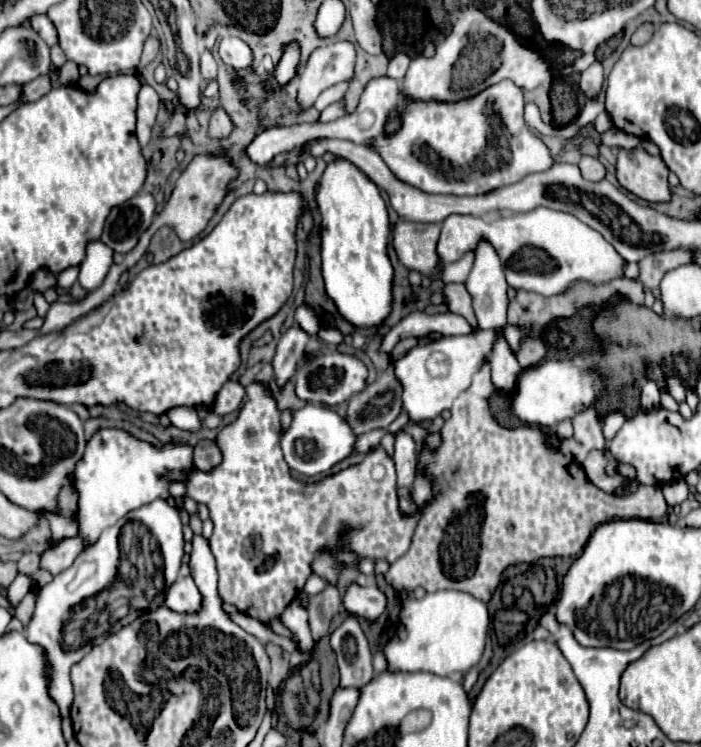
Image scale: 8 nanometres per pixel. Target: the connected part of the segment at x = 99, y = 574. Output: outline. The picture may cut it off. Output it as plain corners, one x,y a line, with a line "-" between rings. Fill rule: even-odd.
117,522
115,526
103,530
97,544
89,546
71,568
57,574
47,586
39,588
37,606
31,616
31,622
27,624
27,640
33,644
41,644
47,652
47,660
53,668
49,696
57,702
61,716
69,716
71,704
73,704
73,684
69,680
69,672
77,660
81,660
93,646
95,640
105,638
107,634
121,630
125,624
131,624
137,620
143,612
131,610
123,620
115,620
113,624
97,624
99,620
83,620
83,602
91,596
97,596
103,588
109,588
115,580
117,568
119,568
119,530
123,522

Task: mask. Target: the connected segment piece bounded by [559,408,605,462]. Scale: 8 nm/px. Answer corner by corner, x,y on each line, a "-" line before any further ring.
587,408
573,418
575,434
571,440
563,440
559,452
563,456
571,456
577,462
585,462
591,450
603,450
605,438
601,432
601,418
595,408

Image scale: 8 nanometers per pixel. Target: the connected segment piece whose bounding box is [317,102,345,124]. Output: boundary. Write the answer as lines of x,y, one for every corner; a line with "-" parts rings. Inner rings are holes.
341,102
341,104
331,104
331,106
327,106
321,114
319,114
319,120
317,122
321,122
321,124
327,124
327,122
333,122
333,120
337,120
337,118
341,118
345,112
343,112
343,108
345,108
345,104

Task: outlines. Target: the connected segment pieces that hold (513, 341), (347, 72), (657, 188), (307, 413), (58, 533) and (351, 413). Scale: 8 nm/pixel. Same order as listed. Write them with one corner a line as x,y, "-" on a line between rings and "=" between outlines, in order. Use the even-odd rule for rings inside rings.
507,326
507,328
505,328
505,338
507,338
507,342
509,342
509,346
511,346
513,352
517,352
517,346
519,346
521,336
525,336
523,330
519,330
519,328
515,328
515,326
=
335,40
329,46
317,48
309,54
307,64
299,70
297,102
301,108
311,108
317,96
343,80
353,78
355,46
349,40
=
621,148
617,154
617,180
619,180
619,184
643,200
667,202
671,198
667,174
669,174
669,170
667,170
665,162
659,156
651,156
641,148
633,148
633,150
=
305,404
297,412
293,412
291,426
281,436
281,450
291,470
297,470
305,476
315,476
315,474
327,472
333,464
349,456
353,442
355,442
355,436
351,428
337,412
321,404
=
45,511
44,516
50,525
54,539
61,540
77,535
78,520
76,515
70,516
68,518
63,518
56,517
54,513
=
391,370
349,400
345,420
353,432
365,434
375,428
387,428
401,412
401,386
395,382

